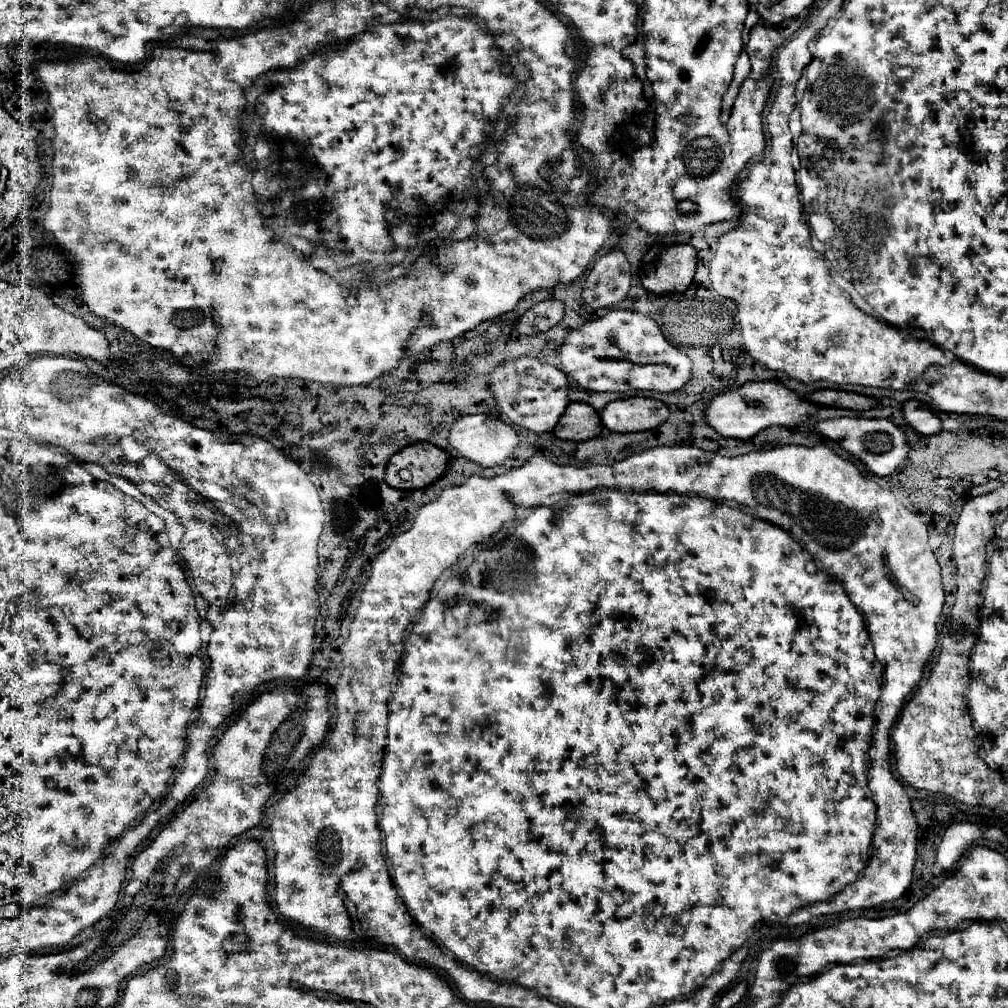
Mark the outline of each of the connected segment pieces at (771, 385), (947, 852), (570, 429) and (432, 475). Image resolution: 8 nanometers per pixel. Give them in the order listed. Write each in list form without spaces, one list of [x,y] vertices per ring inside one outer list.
[[[747,382],[737,390],[729,390],[715,396],[709,402],[709,408],[705,410],[705,418],[723,438],[747,440],[769,426],[799,426],[817,410],[817,404],[811,404],[807,398],[797,396],[781,382]]]
[[[965,822],[951,824],[945,830],[941,844],[937,848],[937,860],[941,862],[941,866],[945,870],[949,870],[961,858],[961,852],[965,852],[971,842],[975,842],[977,838],[983,838],[983,836],[987,836],[987,834],[977,824],[965,824]]]
[[[571,402],[565,414],[561,416],[559,424],[555,426],[553,434],[559,440],[585,442],[585,440],[597,438],[601,430],[603,430],[603,424],[593,406],[583,404],[583,402]]]
[[[429,442],[411,444],[391,456],[385,482],[399,490],[415,490],[439,480],[449,466],[449,452]]]

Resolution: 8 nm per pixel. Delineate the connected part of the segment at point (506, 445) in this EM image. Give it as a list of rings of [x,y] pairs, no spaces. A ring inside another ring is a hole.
[[[475,414],[475,416],[463,416],[453,424],[449,432],[449,444],[453,450],[457,450],[461,456],[465,456],[471,462],[477,462],[481,466],[499,466],[507,458],[511,458],[511,454],[519,444],[519,436],[513,430],[513,426],[501,420],[493,420],[485,414]]]

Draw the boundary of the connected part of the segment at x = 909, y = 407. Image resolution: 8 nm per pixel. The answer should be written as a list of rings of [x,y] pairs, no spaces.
[[[909,400],[903,404],[903,414],[905,420],[919,432],[925,436],[933,436],[939,434],[943,430],[943,424],[939,420],[939,416],[923,402],[919,400]]]

